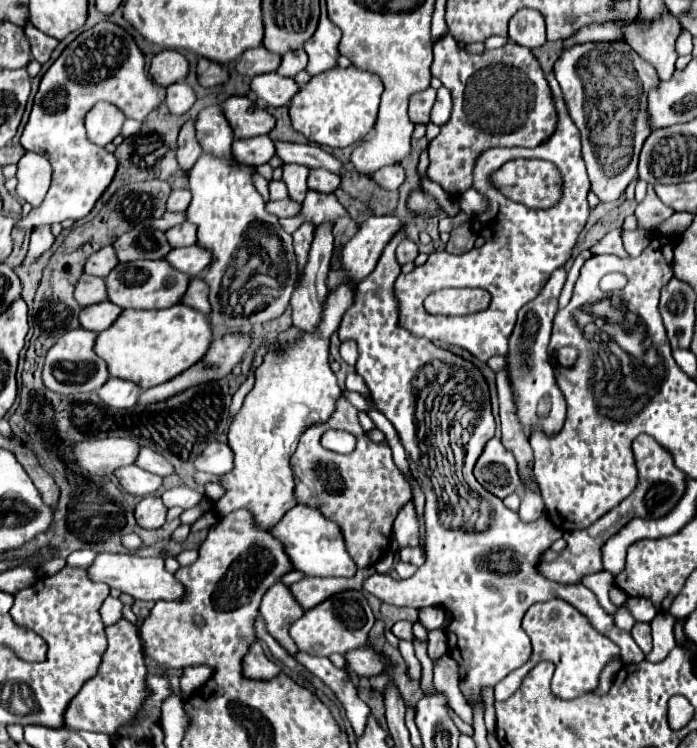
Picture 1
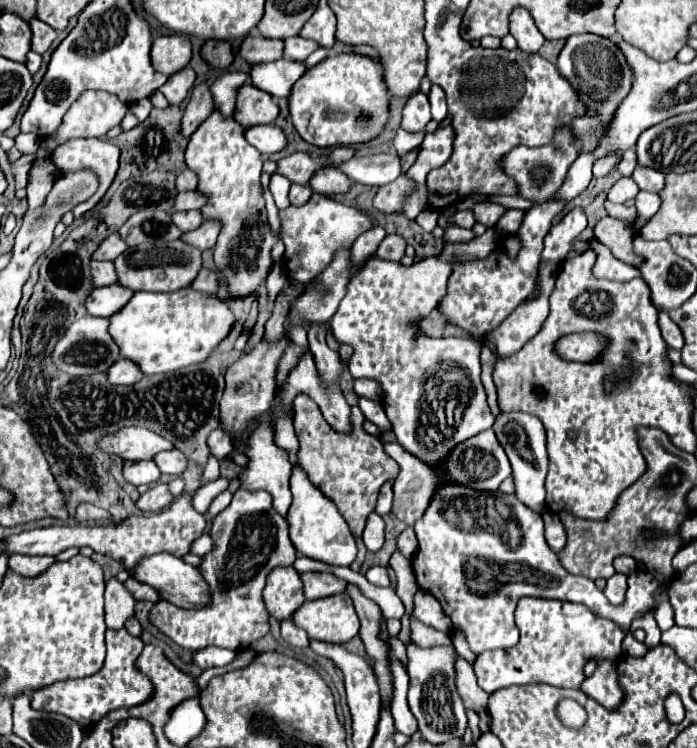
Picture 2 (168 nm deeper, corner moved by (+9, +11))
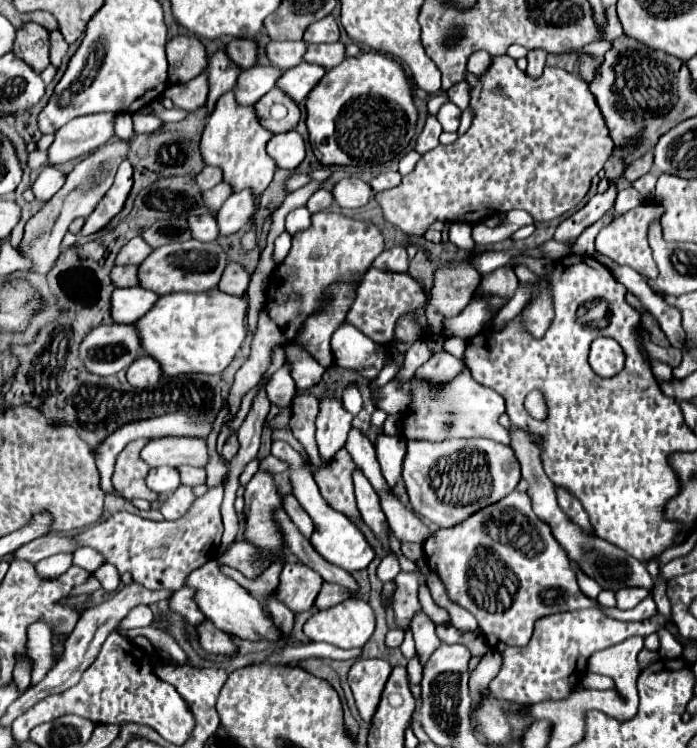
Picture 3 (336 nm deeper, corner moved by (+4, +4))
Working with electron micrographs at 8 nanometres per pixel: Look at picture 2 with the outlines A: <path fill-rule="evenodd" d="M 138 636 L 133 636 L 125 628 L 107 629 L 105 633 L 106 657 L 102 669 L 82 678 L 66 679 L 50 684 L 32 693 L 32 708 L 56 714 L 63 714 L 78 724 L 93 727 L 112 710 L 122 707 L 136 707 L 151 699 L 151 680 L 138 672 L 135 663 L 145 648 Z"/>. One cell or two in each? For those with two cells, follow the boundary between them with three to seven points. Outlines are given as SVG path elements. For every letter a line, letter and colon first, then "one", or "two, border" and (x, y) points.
A: one

